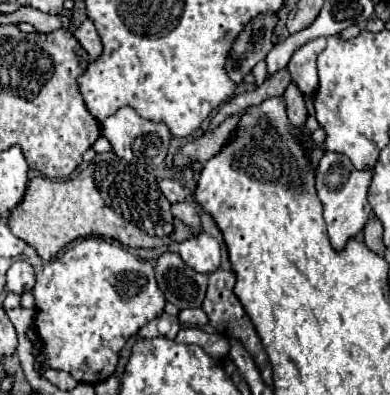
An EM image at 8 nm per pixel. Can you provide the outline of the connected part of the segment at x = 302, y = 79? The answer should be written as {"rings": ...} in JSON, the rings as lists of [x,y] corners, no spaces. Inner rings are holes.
{"rings":[[[325,37],[309,41],[307,45],[303,45],[295,53],[295,57],[291,59],[291,63],[287,67],[289,73],[291,73],[291,79],[295,81],[295,85],[303,93],[313,93],[317,89],[317,67],[315,67],[315,61],[317,61],[317,55],[325,49],[325,43],[327,43]]]}

